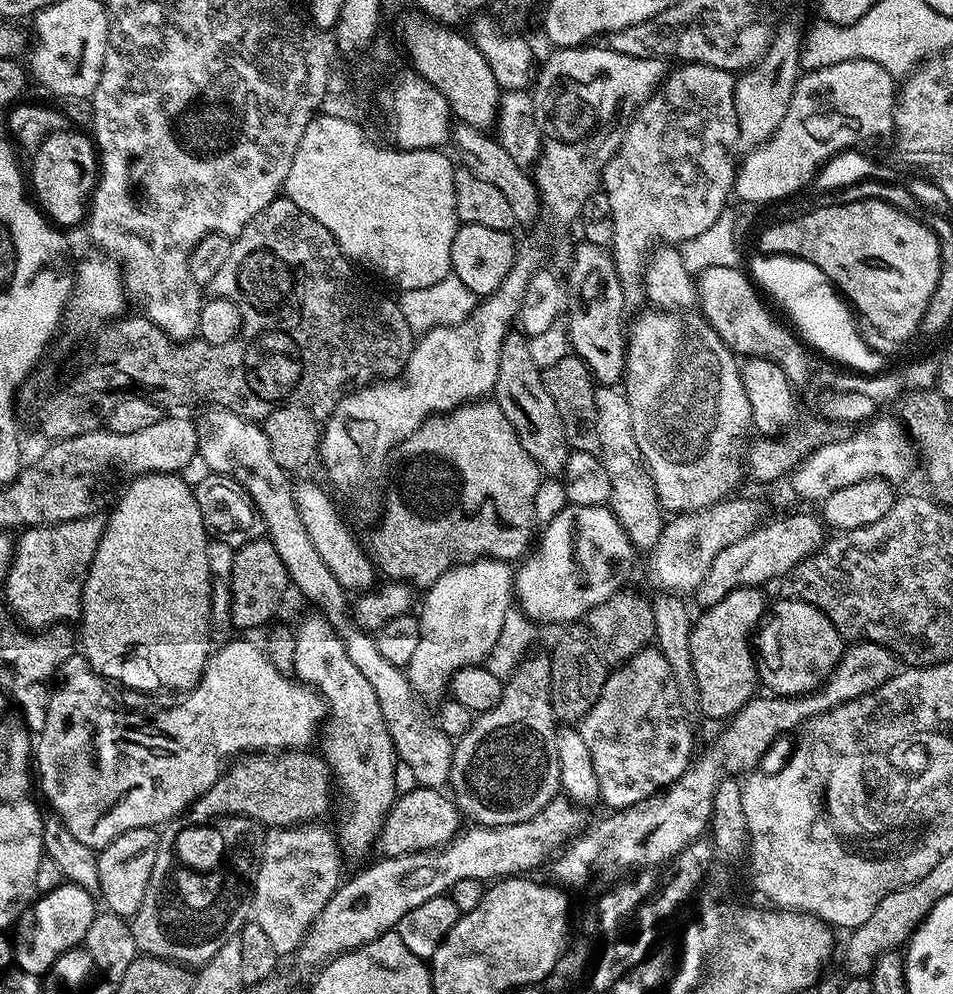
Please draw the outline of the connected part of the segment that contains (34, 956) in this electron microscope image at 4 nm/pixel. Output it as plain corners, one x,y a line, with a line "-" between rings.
63,883
58,890
45,892
31,906
24,909
23,916
15,925
15,967
31,976
43,977
72,948
79,948
90,930
90,922
98,915
98,904
93,893
82,890
77,884

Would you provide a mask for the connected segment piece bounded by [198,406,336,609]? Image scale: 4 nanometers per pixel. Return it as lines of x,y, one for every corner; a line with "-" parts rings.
219,406
207,410
209,412
205,414
204,420
208,423
209,432
201,439
198,453
199,459
204,459
208,467
205,469
218,476
234,478
234,482
238,482
238,486
250,494
264,520
267,539
272,541
278,550
278,558
282,558
286,566
291,587
297,588
317,609
328,608
336,596
332,596
332,592
324,592
324,588
328,588
328,580
335,580
334,574
328,572
326,563
319,557
302,524
292,493
293,481
289,473
278,466
278,462
274,462
274,454
270,454
270,438
266,438
259,423
243,420
230,410

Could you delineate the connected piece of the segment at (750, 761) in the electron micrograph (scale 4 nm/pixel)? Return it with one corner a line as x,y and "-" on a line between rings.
856,642
845,651
831,676
816,691
783,698
764,694
761,700
749,700
741,712
727,721
723,731
711,741
713,744
701,756
699,753
691,766
669,788
655,792
634,806
613,811
597,828
585,831
553,855
550,860
551,879
557,885
573,890
590,883
592,872
601,872
604,876
620,876
631,868
648,870
653,867
651,864
667,865
675,861
676,855
683,848
701,839
709,831
714,794
726,779
726,774
736,778
741,775
739,772
751,773
755,769
752,767
767,754
768,747
775,742
779,732
788,732
796,727
799,729
815,716
873,692
895,676
897,671
898,661
888,649
880,644

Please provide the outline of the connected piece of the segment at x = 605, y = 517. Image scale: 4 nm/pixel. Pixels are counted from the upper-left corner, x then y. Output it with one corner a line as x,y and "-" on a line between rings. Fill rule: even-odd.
574,504
563,508
543,528
535,545
536,553
534,548
514,572
514,596
519,611
537,625
564,624
583,616
585,619
593,608
627,585
624,583
632,576
632,563
638,552
616,521
611,507

